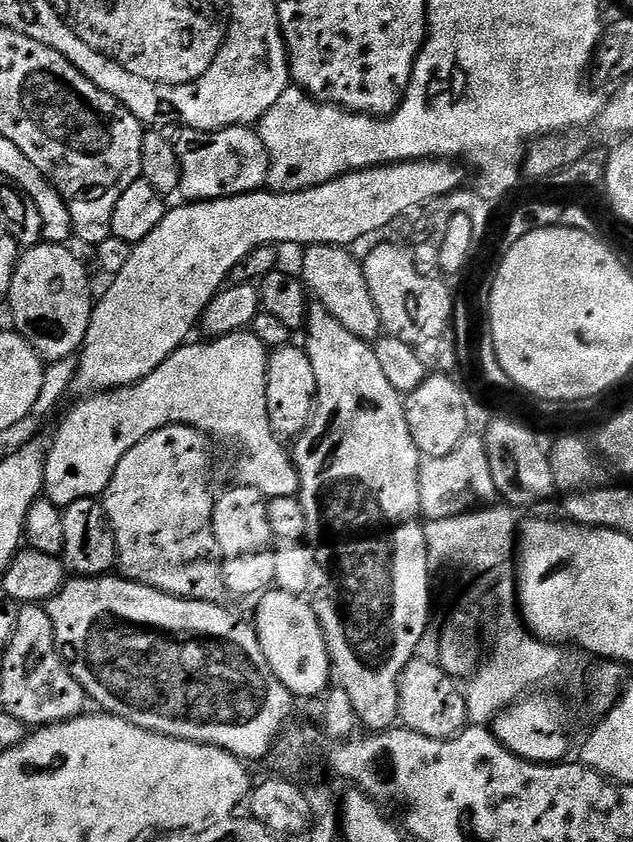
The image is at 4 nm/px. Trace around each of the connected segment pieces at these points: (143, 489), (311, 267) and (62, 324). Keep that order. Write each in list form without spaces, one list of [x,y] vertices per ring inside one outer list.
[[[167,424],[162,430],[150,434],[134,450],[118,462],[118,470],[114,470],[114,478],[110,478],[108,488],[102,497],[104,513],[110,518],[112,529],[116,535],[116,555],[118,557],[118,572],[125,580],[133,580],[136,584],[145,584],[151,588],[157,588],[159,592],[165,592],[171,596],[180,596],[184,600],[197,600],[198,602],[210,602],[218,604],[229,595],[228,587],[224,581],[224,566],[220,556],[220,547],[216,541],[216,534],[212,529],[213,512],[216,509],[217,497],[212,497],[212,447],[213,441],[205,432],[191,428],[189,424]]]
[[[313,244],[305,247],[303,252],[302,279],[309,293],[326,310],[330,310],[330,314],[334,314],[334,318],[350,330],[350,334],[369,342],[379,341],[384,332],[384,323],[380,320],[378,306],[374,306],[363,263],[355,260],[347,247],[334,244]]]
[[[47,242],[27,249],[16,263],[16,274],[8,295],[15,331],[26,337],[36,353],[48,362],[67,360],[83,349],[94,307],[88,272],[70,249]]]

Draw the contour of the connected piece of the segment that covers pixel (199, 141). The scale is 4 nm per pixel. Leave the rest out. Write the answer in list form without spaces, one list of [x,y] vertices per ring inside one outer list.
[[[255,127],[220,128],[216,132],[184,130],[181,133],[180,137],[175,137],[174,143],[182,162],[179,195],[184,196],[185,201],[221,200],[247,192],[259,192],[267,185],[272,161]]]

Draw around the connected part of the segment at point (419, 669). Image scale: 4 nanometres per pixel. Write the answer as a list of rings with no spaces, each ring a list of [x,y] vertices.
[[[417,658],[400,675],[400,720],[418,734],[435,740],[453,740],[469,727],[468,697],[439,663]]]

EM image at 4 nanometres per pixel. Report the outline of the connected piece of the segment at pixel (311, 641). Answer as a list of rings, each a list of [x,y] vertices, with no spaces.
[[[269,590],[259,597],[260,605],[256,608],[256,620],[254,627],[256,633],[260,635],[260,645],[268,656],[268,661],[274,665],[276,676],[284,683],[284,687],[292,693],[293,697],[300,696],[320,696],[328,688],[328,679],[333,679],[334,669],[332,666],[332,655],[328,653],[328,643],[324,637],[324,631],[316,611],[312,609],[311,603],[307,599],[291,596],[289,592],[279,590]]]

